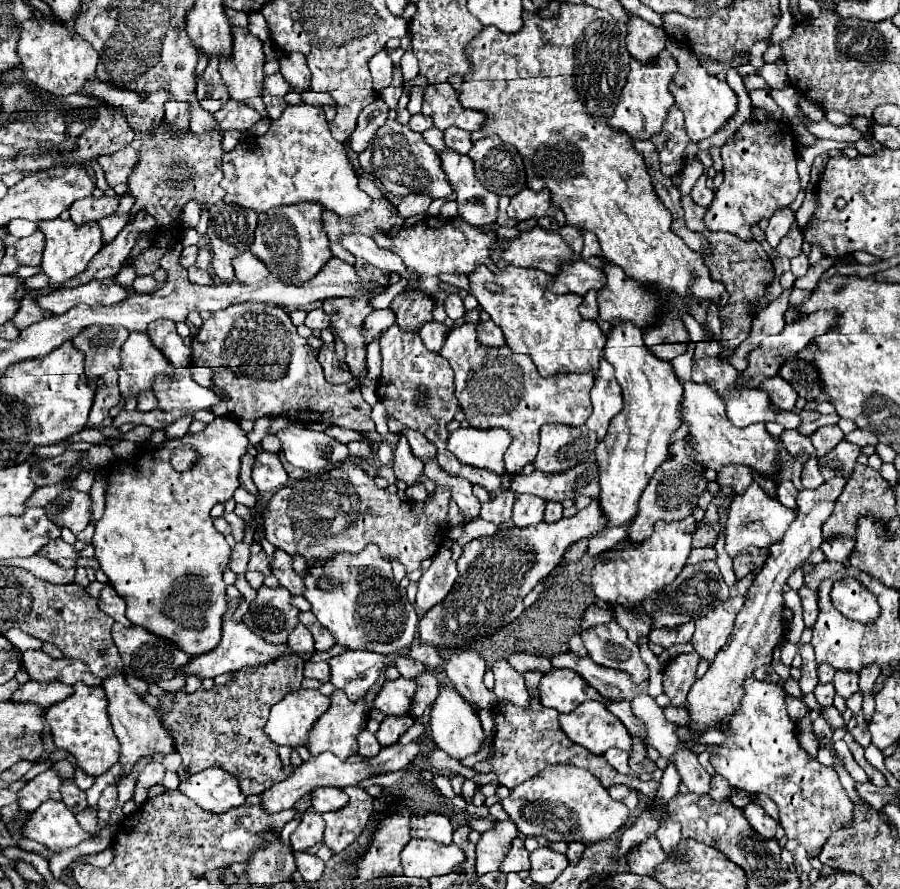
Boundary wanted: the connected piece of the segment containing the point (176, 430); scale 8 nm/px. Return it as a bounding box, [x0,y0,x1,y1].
[164,416,193,440]

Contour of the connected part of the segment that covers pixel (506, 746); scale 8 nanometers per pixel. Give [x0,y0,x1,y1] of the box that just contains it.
[474,671,658,801]

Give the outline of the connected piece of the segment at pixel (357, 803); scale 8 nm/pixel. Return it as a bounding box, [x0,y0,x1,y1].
[322,789,372,853]

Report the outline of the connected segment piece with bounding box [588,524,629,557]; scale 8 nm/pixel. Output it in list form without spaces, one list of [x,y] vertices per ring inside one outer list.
[[[629,524],[604,530],[594,537],[589,538],[588,554],[592,557],[599,555],[623,541],[627,536]]]

